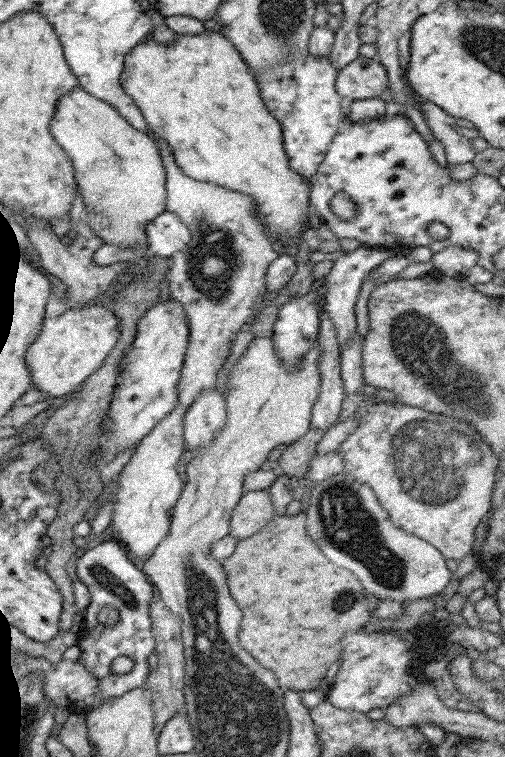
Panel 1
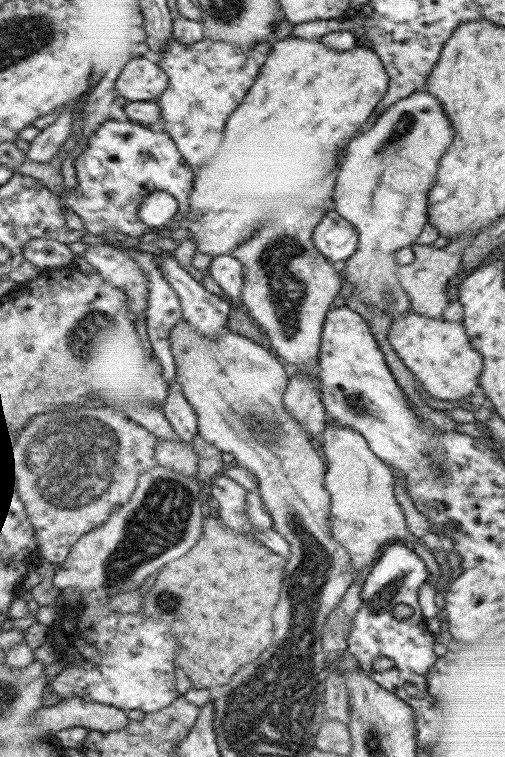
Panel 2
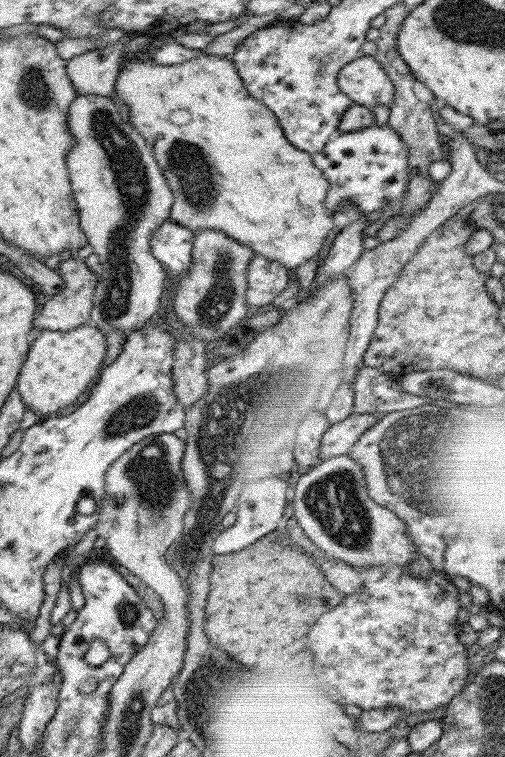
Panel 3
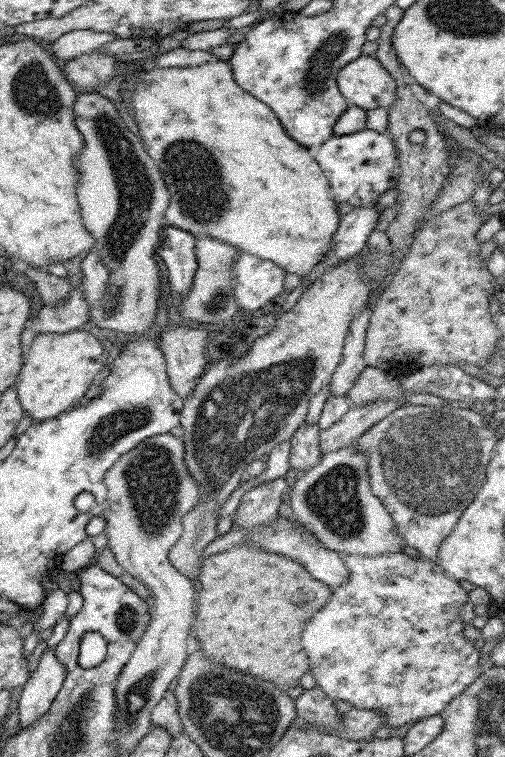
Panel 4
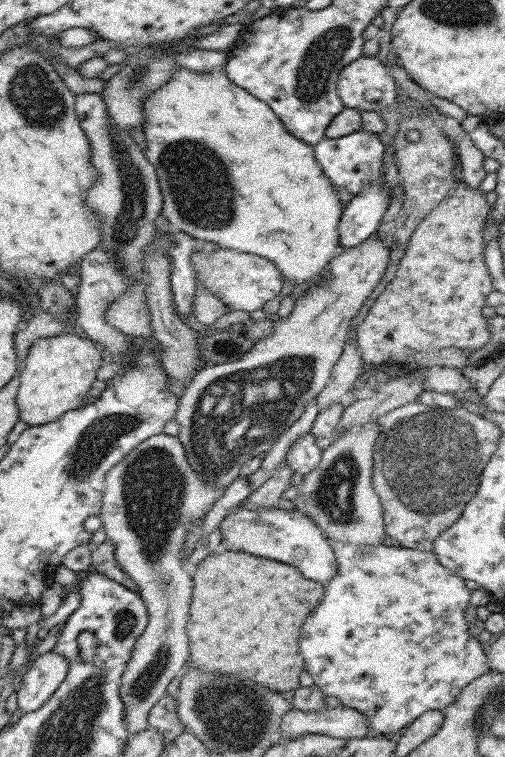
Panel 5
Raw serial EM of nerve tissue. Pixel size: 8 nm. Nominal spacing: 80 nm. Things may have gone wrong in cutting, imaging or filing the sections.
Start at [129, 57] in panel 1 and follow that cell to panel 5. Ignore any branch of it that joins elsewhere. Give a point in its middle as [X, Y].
[231, 174]

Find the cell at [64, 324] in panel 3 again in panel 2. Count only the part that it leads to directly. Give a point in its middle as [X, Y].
[425, 281]

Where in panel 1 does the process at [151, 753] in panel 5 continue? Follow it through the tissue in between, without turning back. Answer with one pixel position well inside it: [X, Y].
[177, 738]

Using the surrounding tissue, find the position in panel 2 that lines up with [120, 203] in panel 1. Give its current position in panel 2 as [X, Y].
[384, 203]

